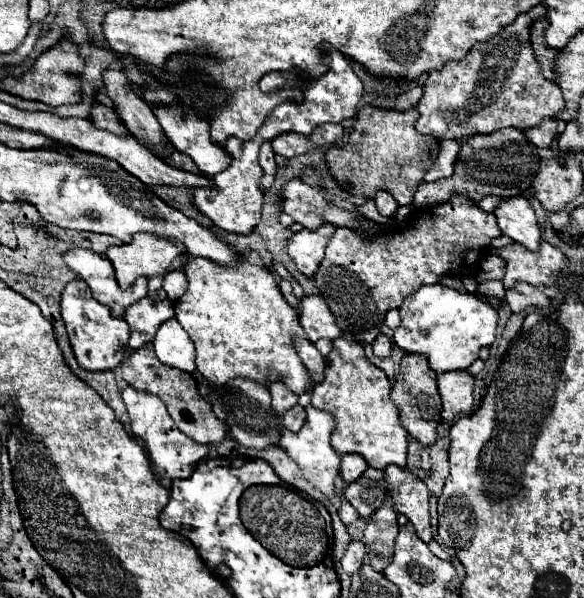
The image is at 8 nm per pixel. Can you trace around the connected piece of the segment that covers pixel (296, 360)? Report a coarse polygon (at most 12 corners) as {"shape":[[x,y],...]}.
{"shape":[[256,252],[190,258],[174,316],[222,388],[312,374],[298,312]]}

